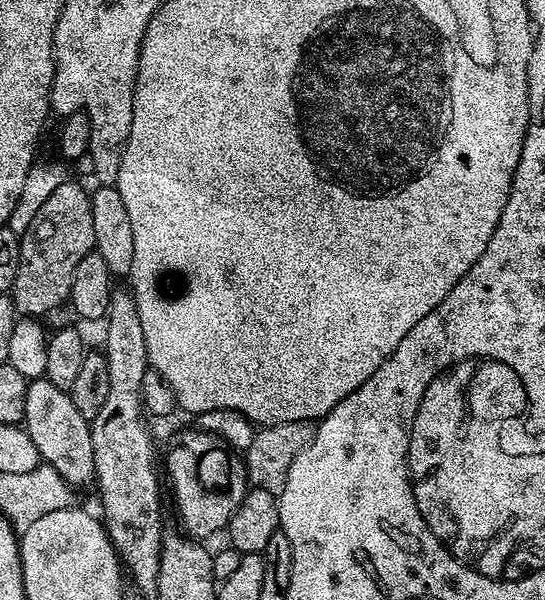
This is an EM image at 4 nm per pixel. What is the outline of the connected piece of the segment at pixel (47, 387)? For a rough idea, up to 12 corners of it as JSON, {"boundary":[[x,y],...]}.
{"boundary":[[28,380],[21,422],[68,485],[95,479],[91,422],[70,392]]}

